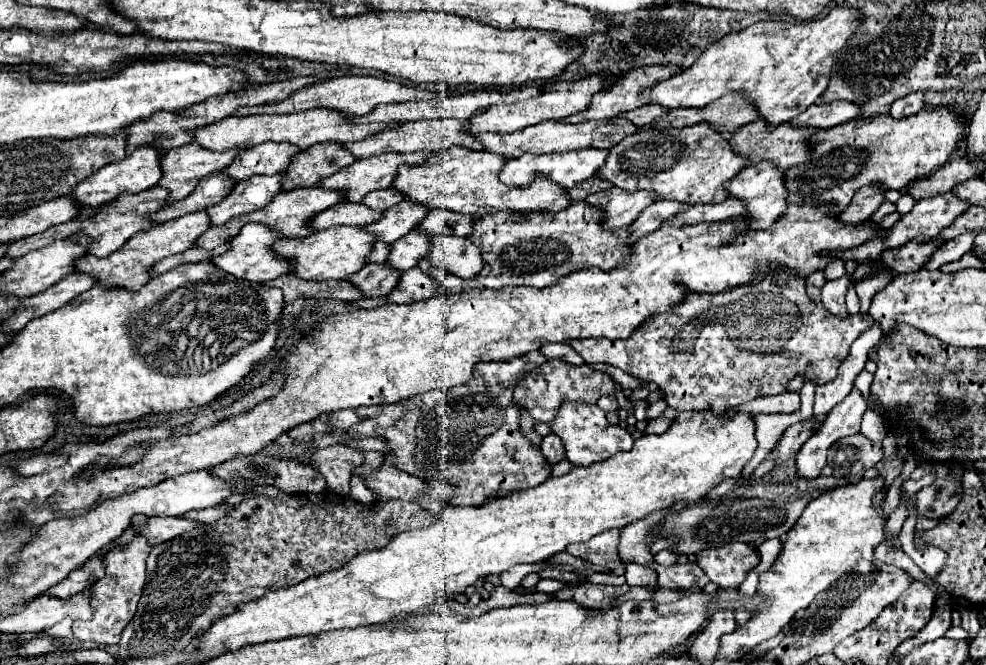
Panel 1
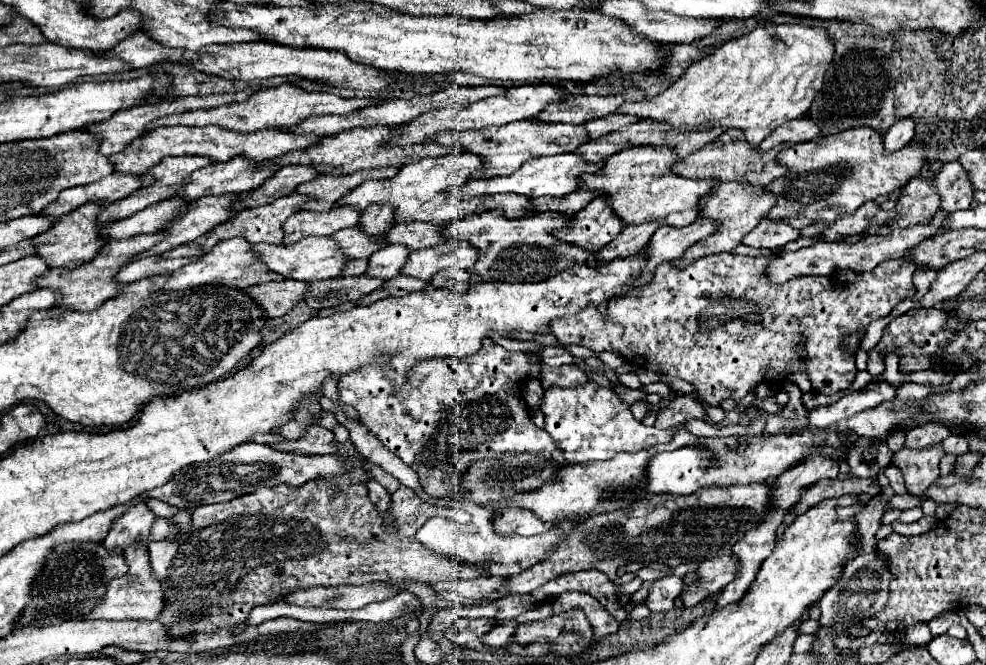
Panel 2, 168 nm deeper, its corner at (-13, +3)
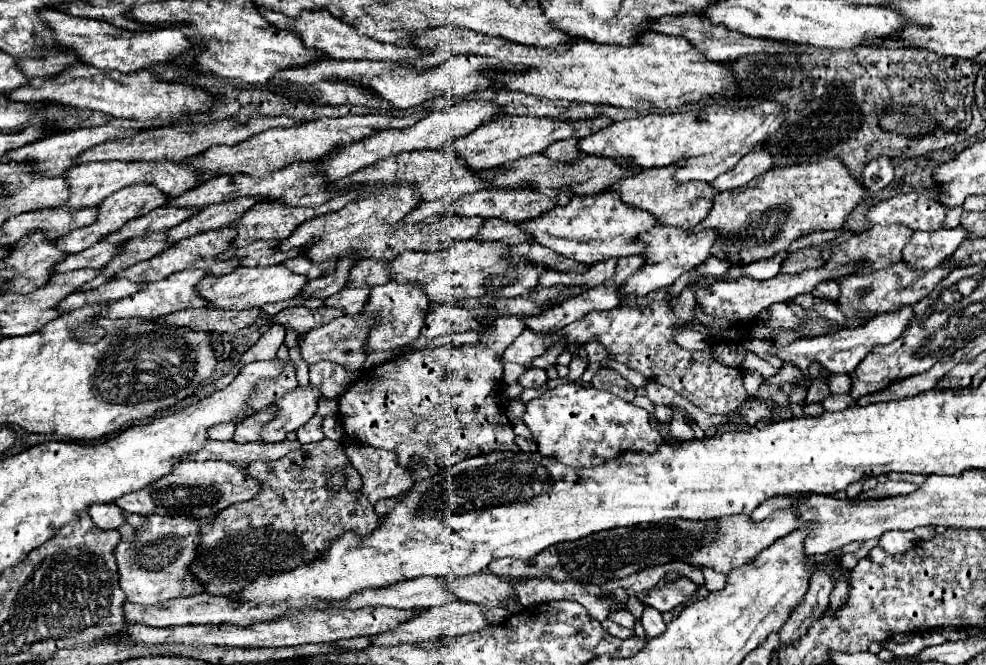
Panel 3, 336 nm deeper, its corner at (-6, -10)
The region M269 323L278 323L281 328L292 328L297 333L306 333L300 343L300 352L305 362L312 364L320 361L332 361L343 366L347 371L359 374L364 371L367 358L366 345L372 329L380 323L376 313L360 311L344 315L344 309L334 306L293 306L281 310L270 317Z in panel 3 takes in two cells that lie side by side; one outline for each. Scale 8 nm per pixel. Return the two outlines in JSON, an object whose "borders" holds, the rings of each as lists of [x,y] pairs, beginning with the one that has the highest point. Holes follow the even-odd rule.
{"borders":[[[[323,305],[319,308],[293,306],[270,317],[269,323],[278,323],[281,328],[292,328],[297,333],[306,333],[341,316],[344,316],[344,309],[334,306]]],[[[360,311],[356,314],[346,314],[334,318],[328,324],[306,332],[300,343],[300,352],[305,362],[312,364],[320,361],[332,361],[343,366],[347,371],[359,374],[364,371],[364,362],[367,358],[366,345],[372,329],[380,323],[376,313]]]]}

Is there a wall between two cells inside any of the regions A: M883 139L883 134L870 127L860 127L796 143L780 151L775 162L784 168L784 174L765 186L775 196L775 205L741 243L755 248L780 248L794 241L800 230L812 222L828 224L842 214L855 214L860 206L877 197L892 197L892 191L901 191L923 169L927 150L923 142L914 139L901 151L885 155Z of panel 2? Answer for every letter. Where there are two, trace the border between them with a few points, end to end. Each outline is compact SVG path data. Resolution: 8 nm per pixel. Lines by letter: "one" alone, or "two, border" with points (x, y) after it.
A: two, border (765, 219), (784, 222), (799, 230)

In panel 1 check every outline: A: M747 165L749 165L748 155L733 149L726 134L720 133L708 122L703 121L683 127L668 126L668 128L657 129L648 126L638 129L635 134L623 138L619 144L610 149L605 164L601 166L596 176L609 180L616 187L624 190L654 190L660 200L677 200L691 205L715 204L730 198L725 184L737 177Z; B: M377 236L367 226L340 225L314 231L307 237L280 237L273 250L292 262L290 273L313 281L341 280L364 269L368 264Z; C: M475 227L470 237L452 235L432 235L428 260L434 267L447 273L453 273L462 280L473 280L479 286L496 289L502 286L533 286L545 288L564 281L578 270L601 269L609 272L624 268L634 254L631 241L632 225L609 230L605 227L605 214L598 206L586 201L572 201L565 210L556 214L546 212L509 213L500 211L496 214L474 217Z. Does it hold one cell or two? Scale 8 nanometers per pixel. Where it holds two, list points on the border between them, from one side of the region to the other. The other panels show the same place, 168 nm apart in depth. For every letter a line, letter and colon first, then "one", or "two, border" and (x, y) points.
A: one
B: one
C: two, border (470, 237), (480, 250), (483, 265), (475, 278)

